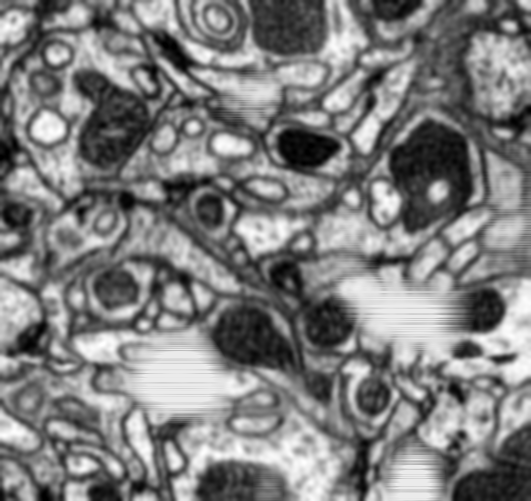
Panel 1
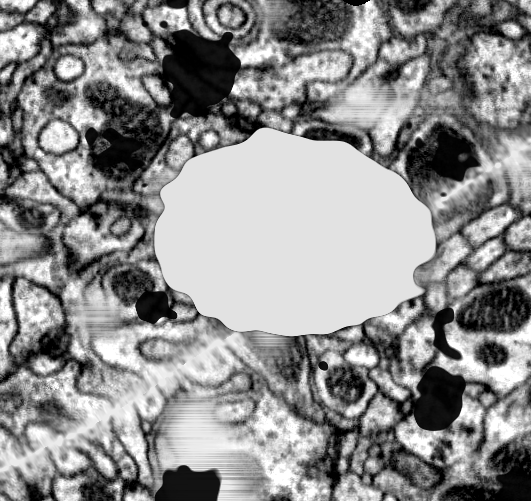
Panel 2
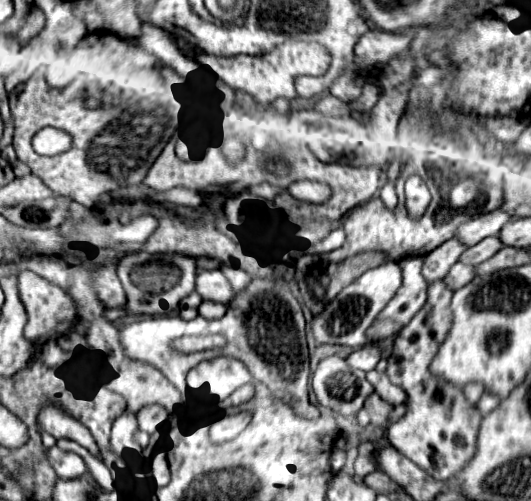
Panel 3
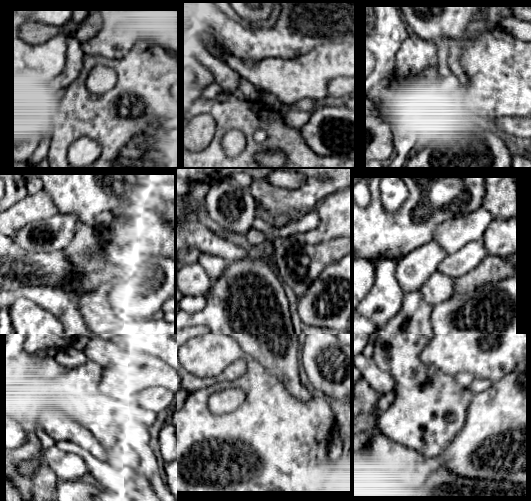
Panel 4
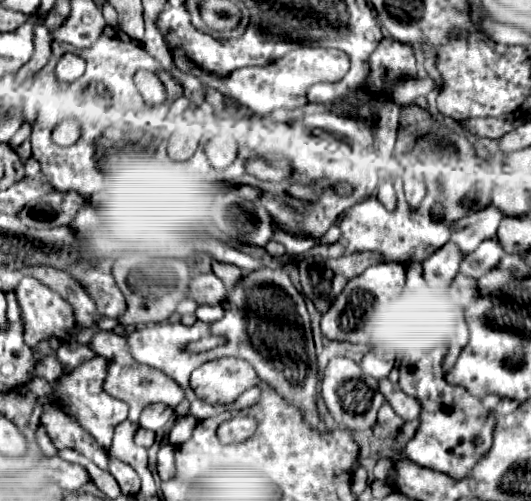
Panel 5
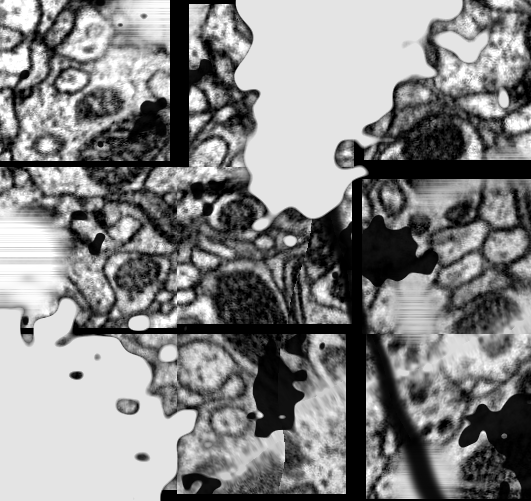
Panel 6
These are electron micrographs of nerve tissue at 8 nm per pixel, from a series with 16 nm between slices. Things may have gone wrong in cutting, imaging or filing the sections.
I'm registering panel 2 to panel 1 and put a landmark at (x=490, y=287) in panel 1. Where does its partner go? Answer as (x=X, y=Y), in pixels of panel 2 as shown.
(x=516, y=284)

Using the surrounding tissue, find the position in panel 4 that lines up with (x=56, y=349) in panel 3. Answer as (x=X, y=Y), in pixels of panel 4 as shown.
(x=55, y=363)

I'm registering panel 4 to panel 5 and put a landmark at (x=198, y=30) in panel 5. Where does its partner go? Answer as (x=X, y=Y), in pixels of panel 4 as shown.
(x=228, y=15)

